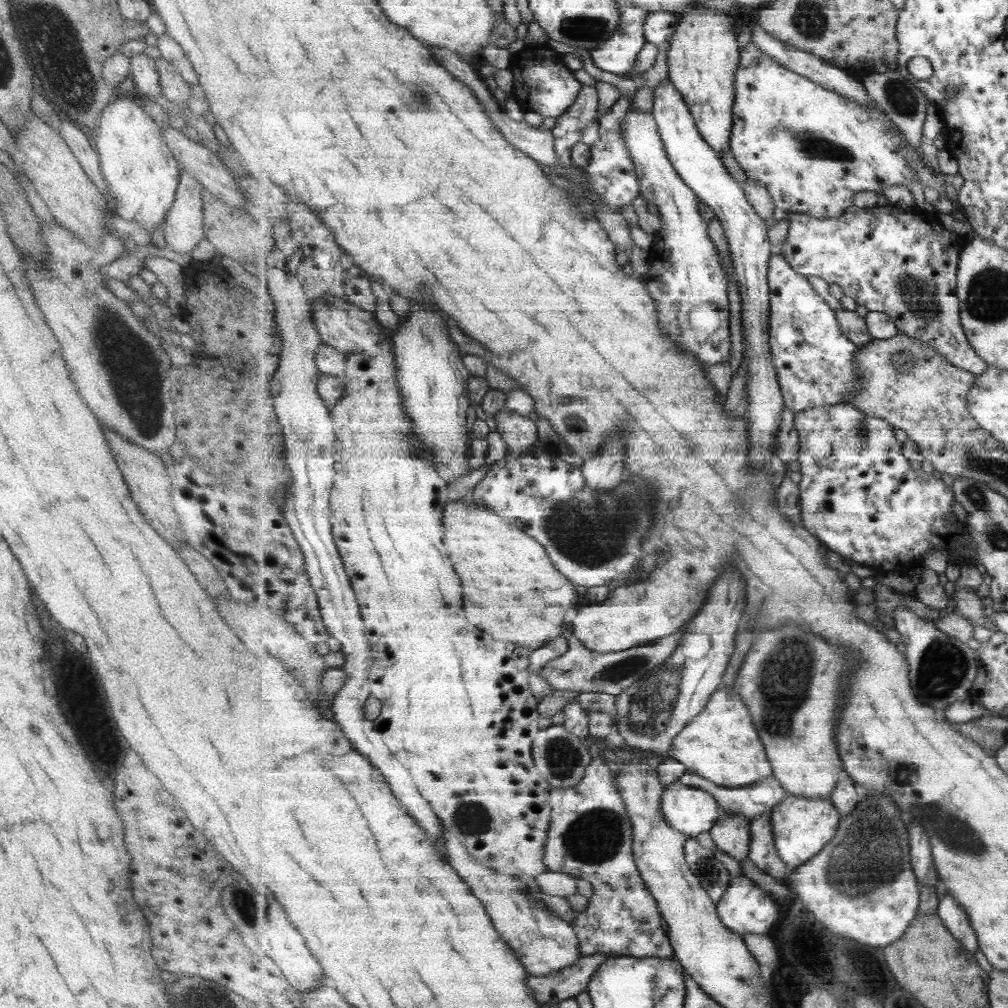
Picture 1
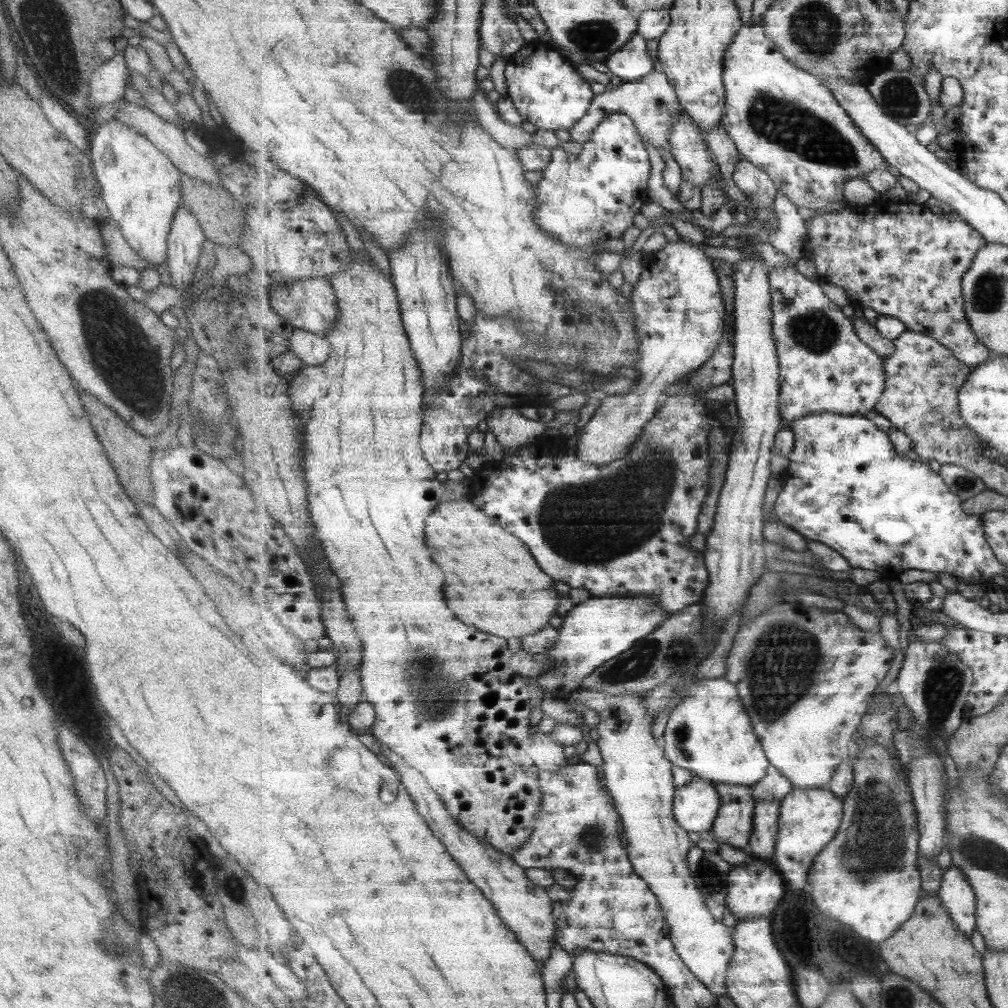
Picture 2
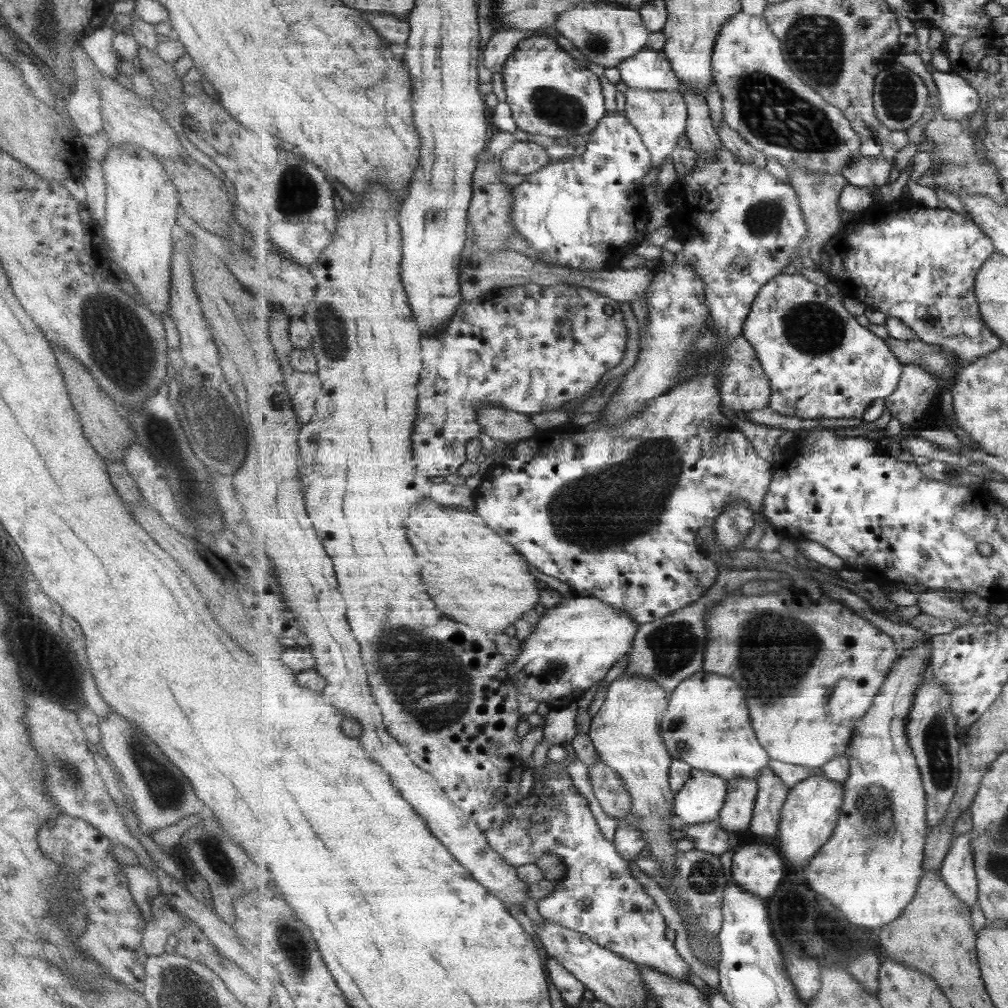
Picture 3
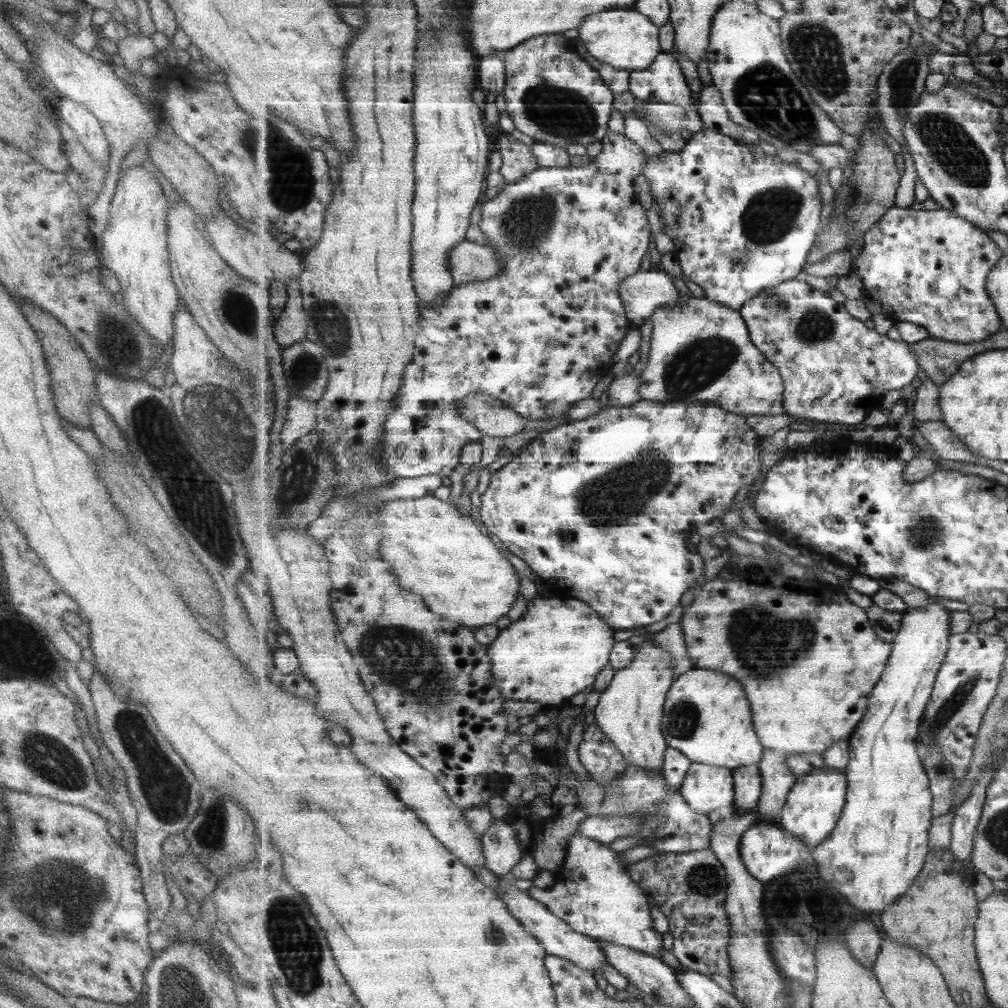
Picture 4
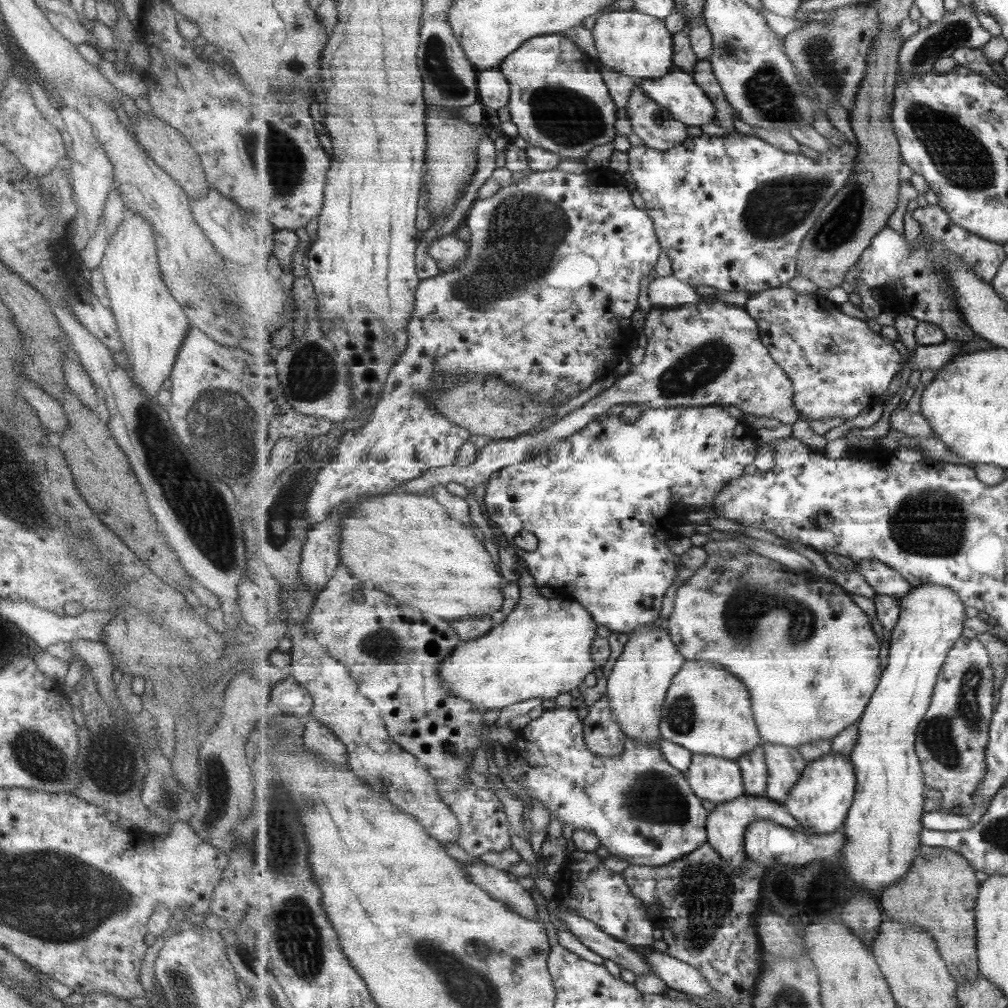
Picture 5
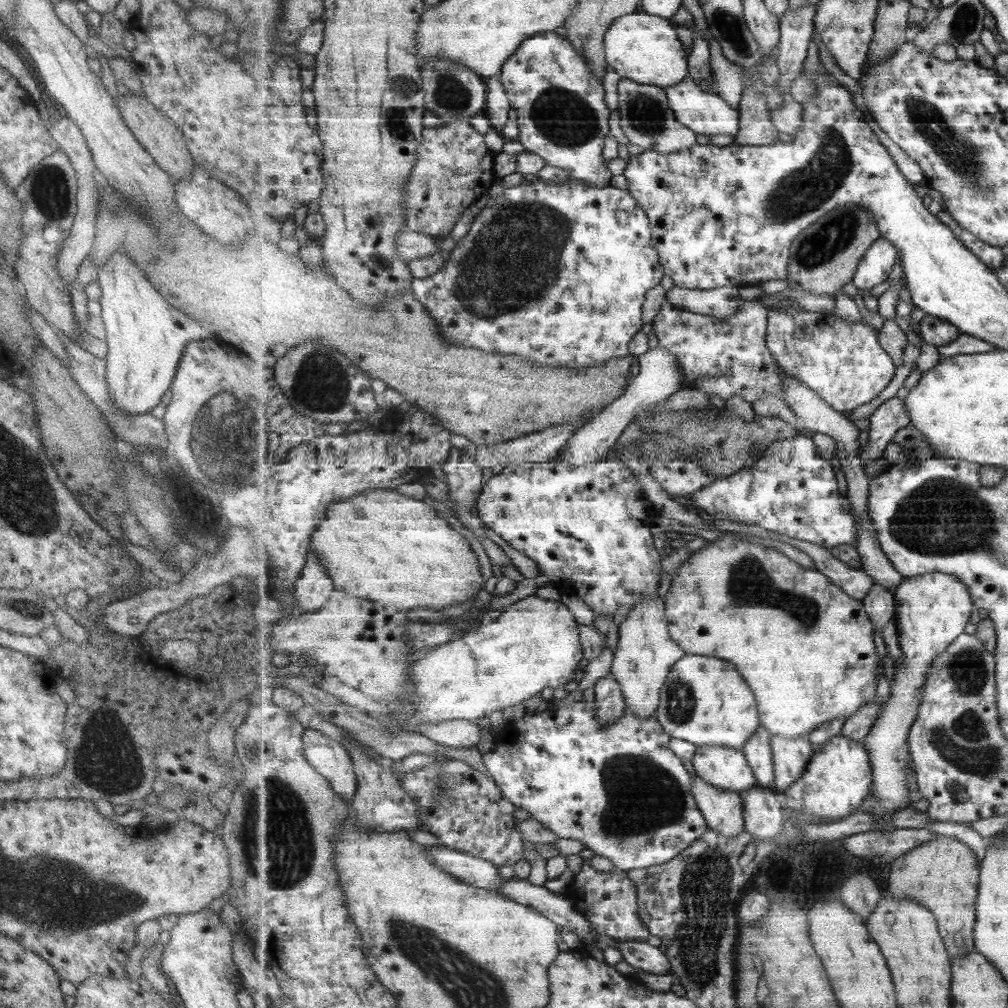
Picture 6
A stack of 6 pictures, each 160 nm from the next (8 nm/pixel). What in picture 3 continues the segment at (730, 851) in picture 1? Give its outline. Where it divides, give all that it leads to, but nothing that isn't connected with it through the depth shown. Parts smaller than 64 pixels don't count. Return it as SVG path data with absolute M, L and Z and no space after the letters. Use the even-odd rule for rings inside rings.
M736 778L728 781L728 798L721 809L718 822L729 832L738 835L752 826L758 797L758 780Z

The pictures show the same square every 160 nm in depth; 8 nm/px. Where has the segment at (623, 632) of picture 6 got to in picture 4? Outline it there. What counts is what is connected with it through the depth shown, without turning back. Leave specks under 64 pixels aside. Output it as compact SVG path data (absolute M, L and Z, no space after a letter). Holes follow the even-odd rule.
M645 639L631 663L616 672L607 691L600 695L594 709L595 721L599 728L602 728L606 737L620 749L623 758L629 765L635 764L637 768L644 770L664 770L665 753L670 746L665 738L662 722L668 694L674 682L675 671L672 656L666 650L656 646L654 642Z

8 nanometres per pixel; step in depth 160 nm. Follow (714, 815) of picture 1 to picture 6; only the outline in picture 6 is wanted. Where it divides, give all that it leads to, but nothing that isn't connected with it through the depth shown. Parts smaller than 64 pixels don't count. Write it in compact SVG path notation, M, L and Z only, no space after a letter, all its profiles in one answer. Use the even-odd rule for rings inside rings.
M705 746L694 756L693 766L715 788L743 793L756 784L756 773L740 749Z

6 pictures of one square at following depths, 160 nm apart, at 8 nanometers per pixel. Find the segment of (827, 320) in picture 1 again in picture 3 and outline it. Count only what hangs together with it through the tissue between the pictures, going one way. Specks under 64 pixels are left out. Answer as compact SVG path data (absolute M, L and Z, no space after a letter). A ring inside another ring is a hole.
M781 273L765 284L754 300L751 314L748 316L744 326L743 336L747 338L756 350L758 359L761 361L769 380L771 380L772 395L768 407L772 408L779 414L784 414L785 416L796 416L811 420L817 420L819 418L862 419L863 416L865 416L865 412L867 412L867 408L869 408L875 400L879 400L879 398L886 399L896 391L901 380L901 375L903 375L904 372L904 364L897 358L896 353L889 348L889 345L883 339L879 338L879 336L875 336L869 328L861 326L861 324L855 320L853 315L851 315L851 312L845 310L842 298L839 298L835 294L831 296L823 286L814 284L811 280L807 280L807 278L800 273Z

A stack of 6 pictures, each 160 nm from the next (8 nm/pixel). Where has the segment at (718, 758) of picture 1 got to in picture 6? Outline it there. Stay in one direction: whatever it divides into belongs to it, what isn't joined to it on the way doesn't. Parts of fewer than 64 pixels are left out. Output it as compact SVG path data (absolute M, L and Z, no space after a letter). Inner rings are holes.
M686 654L672 668L671 675L661 690L660 707L657 709L656 716L669 736L688 740L696 744L698 748L728 746L742 751L762 725L755 693L741 673L737 671L736 664L717 657L695 654Z

